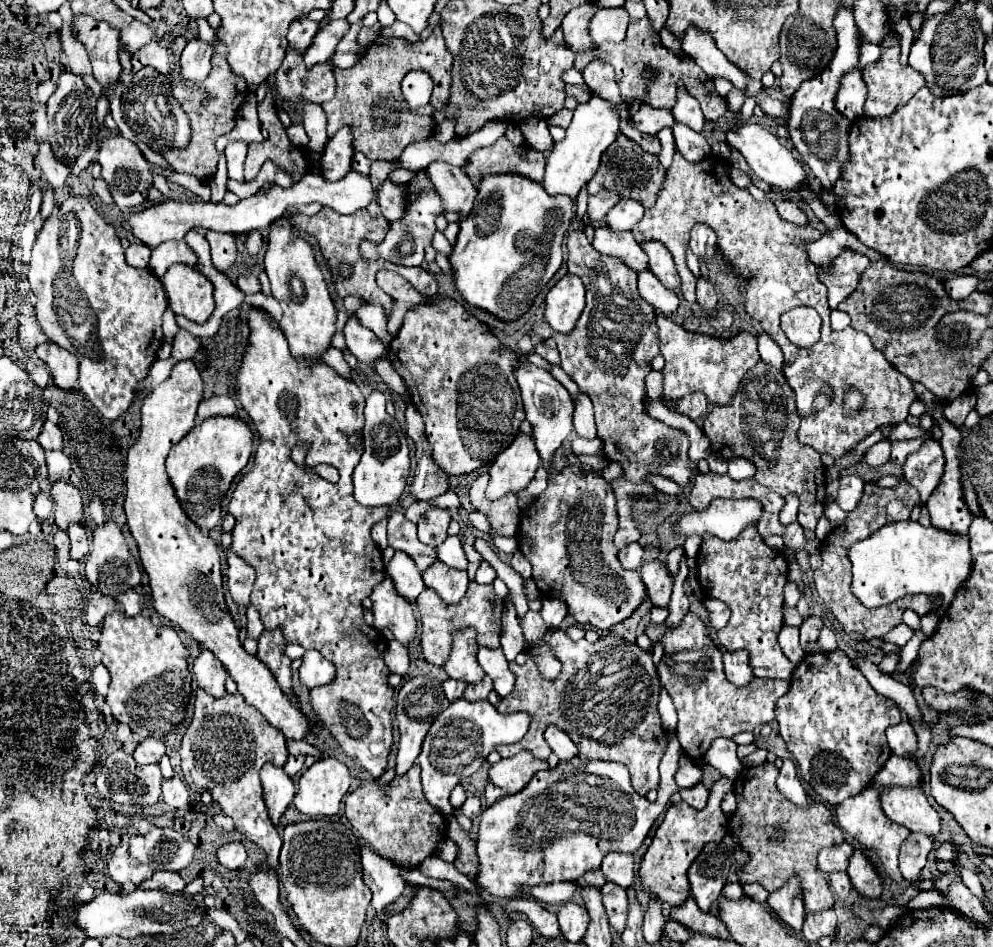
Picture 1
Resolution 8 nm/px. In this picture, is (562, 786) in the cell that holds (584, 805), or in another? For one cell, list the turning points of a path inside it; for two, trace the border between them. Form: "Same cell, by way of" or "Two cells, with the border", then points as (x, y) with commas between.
Same cell, by way of (574, 796)

